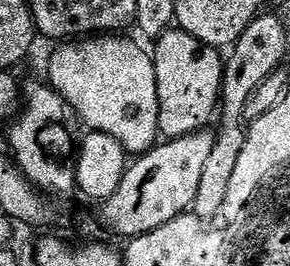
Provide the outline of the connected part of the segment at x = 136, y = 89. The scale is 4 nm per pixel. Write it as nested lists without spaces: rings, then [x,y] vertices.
[[[98,35],[76,39],[58,48],[48,61],[47,82],[57,92],[71,112],[88,125],[90,131],[98,131],[117,141],[130,155],[145,154],[157,144],[159,95],[156,93],[153,56],[122,35]]]

